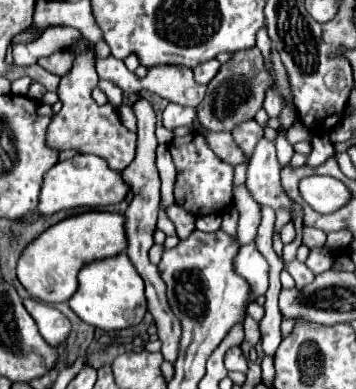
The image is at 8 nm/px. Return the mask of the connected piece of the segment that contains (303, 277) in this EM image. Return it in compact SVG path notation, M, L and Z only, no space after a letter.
M279 256L279 258L282 260L284 268L293 277L297 288L304 288L309 282L313 282L315 274L305 263L298 261L297 259L290 263L286 263L282 256Z

